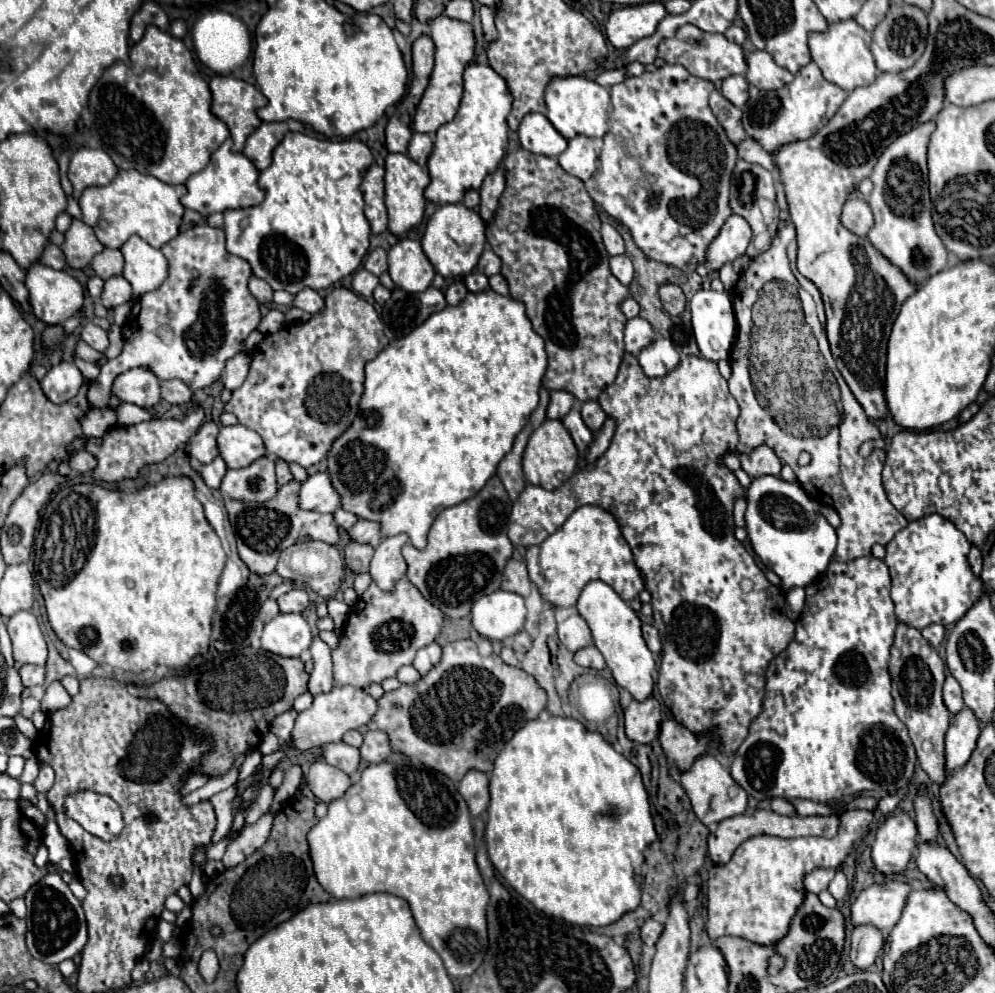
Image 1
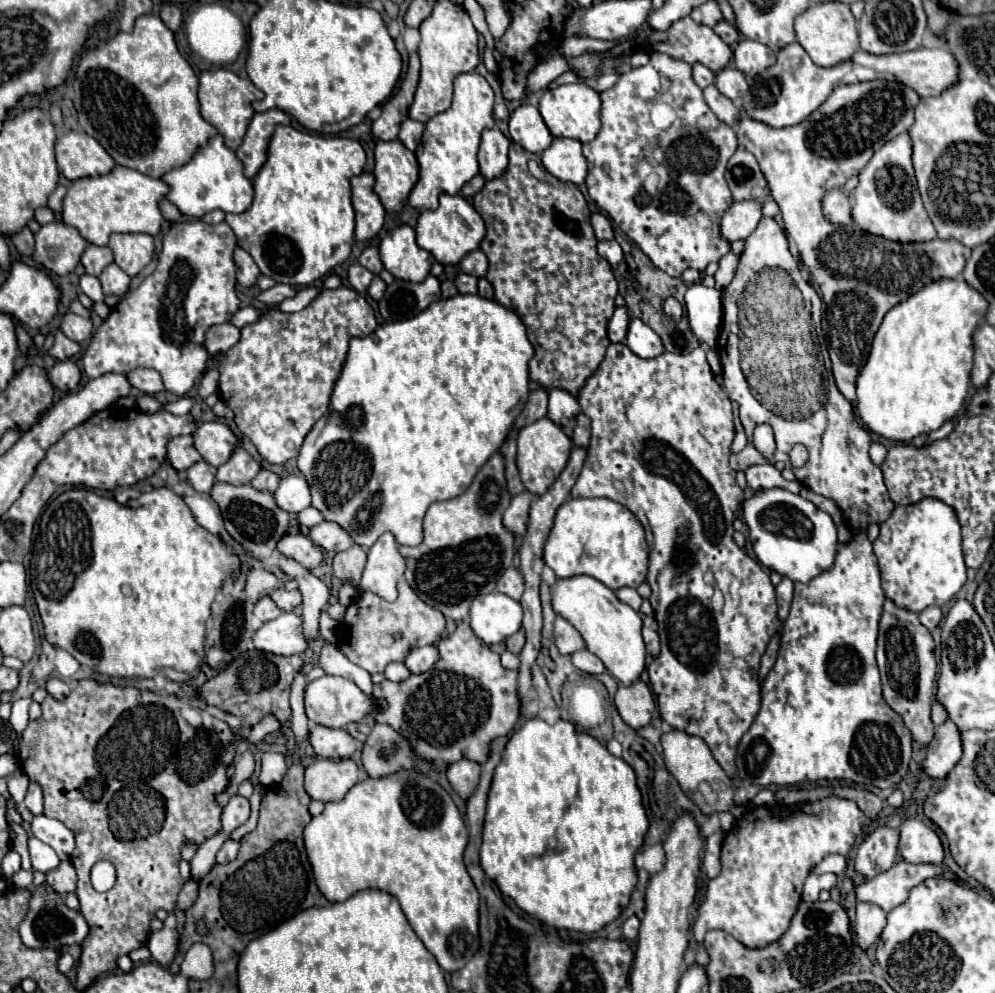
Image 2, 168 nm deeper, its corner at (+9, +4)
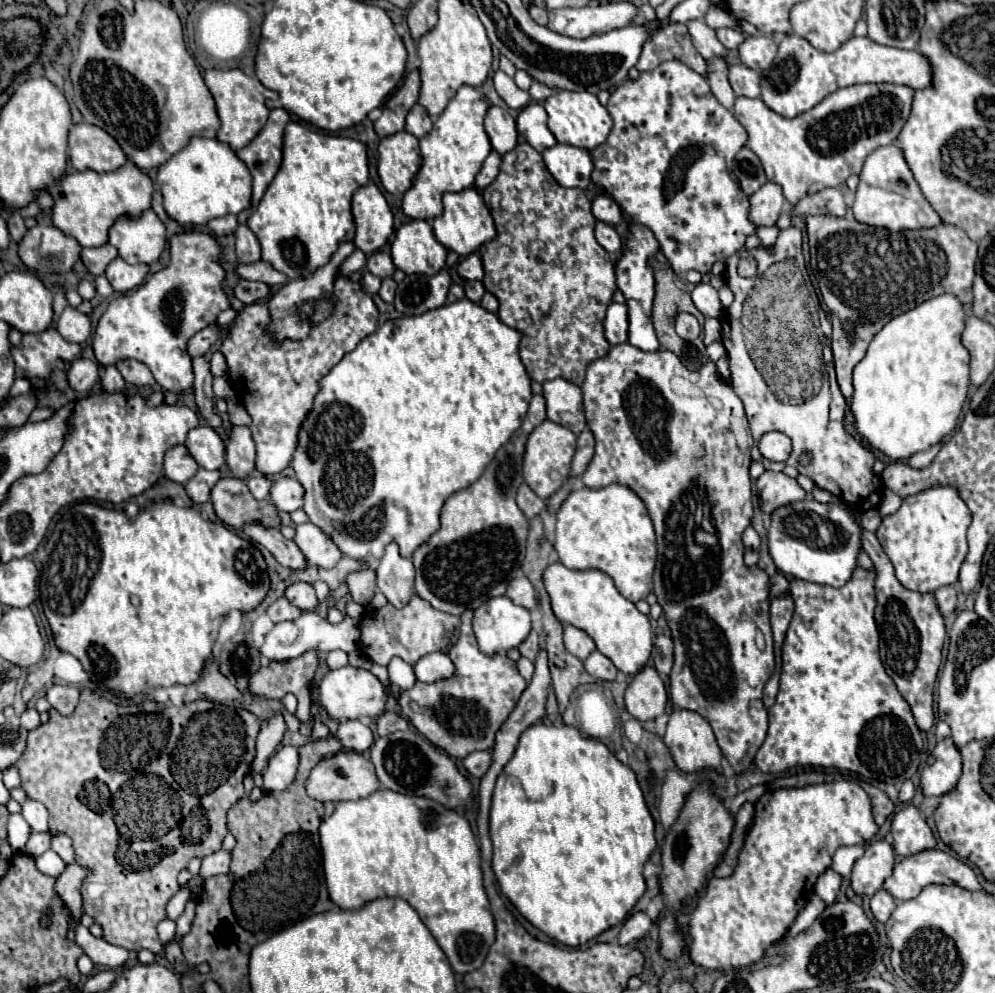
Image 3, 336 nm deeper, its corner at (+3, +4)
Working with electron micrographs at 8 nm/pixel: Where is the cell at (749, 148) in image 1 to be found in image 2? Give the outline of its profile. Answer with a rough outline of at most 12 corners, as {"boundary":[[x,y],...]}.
{"boundary":[[713,84],[705,100],[721,122],[737,126],[741,110]]}

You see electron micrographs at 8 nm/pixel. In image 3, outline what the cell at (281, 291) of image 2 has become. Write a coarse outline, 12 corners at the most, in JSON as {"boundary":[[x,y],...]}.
{"boundary":[[241,280],[233,288],[243,304],[255,304],[269,296],[263,282]]}

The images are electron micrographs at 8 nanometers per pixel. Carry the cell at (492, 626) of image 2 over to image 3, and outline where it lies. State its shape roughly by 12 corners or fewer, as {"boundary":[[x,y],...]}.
{"boundary":[[507,596],[473,618],[479,650],[495,656],[531,632],[529,610]]}

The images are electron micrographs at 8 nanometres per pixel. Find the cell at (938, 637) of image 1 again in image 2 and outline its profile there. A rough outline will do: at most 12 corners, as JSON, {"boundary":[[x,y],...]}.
{"boundary":[[925,608],[919,620],[929,632],[939,624],[943,610]]}

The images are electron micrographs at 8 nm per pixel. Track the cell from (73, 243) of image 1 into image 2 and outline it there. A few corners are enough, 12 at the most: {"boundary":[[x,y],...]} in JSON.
{"boundary":[[51,222],[35,234],[33,258],[69,274],[89,242]]}

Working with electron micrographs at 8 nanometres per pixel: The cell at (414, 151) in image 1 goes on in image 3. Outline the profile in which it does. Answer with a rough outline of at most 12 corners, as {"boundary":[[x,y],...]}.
{"boundary":[[421,104],[407,114],[405,130],[423,138],[433,128],[433,120]]}

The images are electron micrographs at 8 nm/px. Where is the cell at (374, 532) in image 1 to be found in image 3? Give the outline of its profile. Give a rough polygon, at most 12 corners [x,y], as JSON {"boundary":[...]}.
{"boundary":[[311,522],[295,526],[309,566],[333,568],[341,552]]}

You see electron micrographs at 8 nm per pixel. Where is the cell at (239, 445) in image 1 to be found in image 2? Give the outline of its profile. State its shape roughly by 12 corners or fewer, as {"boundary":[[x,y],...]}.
{"boundary":[[219,420],[199,424],[195,448],[213,466],[231,458],[239,440]]}

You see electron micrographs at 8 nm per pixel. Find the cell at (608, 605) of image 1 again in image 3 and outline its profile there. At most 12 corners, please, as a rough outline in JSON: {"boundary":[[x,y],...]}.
{"boundary":[[543,570],[555,618],[623,674],[653,650],[651,622],[611,576]]}

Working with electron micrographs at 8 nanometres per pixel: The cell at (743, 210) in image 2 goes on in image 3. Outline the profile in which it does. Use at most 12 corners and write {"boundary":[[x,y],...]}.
{"boundary":[[763,184],[751,202],[751,220],[773,226],[783,210],[783,190]]}

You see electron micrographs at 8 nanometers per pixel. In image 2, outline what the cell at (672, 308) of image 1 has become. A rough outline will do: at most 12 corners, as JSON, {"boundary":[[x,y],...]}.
{"boundary":[[673,296],[663,300],[663,310],[669,318],[679,320],[681,304]]}

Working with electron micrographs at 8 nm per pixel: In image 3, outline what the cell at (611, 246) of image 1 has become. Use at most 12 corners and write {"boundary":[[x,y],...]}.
{"boundary":[[599,194],[593,200],[593,214],[611,226],[621,222],[619,204]]}

